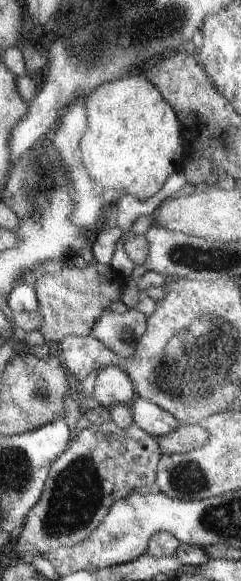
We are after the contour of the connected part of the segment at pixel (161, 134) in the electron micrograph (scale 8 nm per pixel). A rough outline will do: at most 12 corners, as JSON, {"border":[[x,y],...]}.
{"border":[[144,74],[85,96],[78,155],[107,194],[156,194],[187,154]]}

